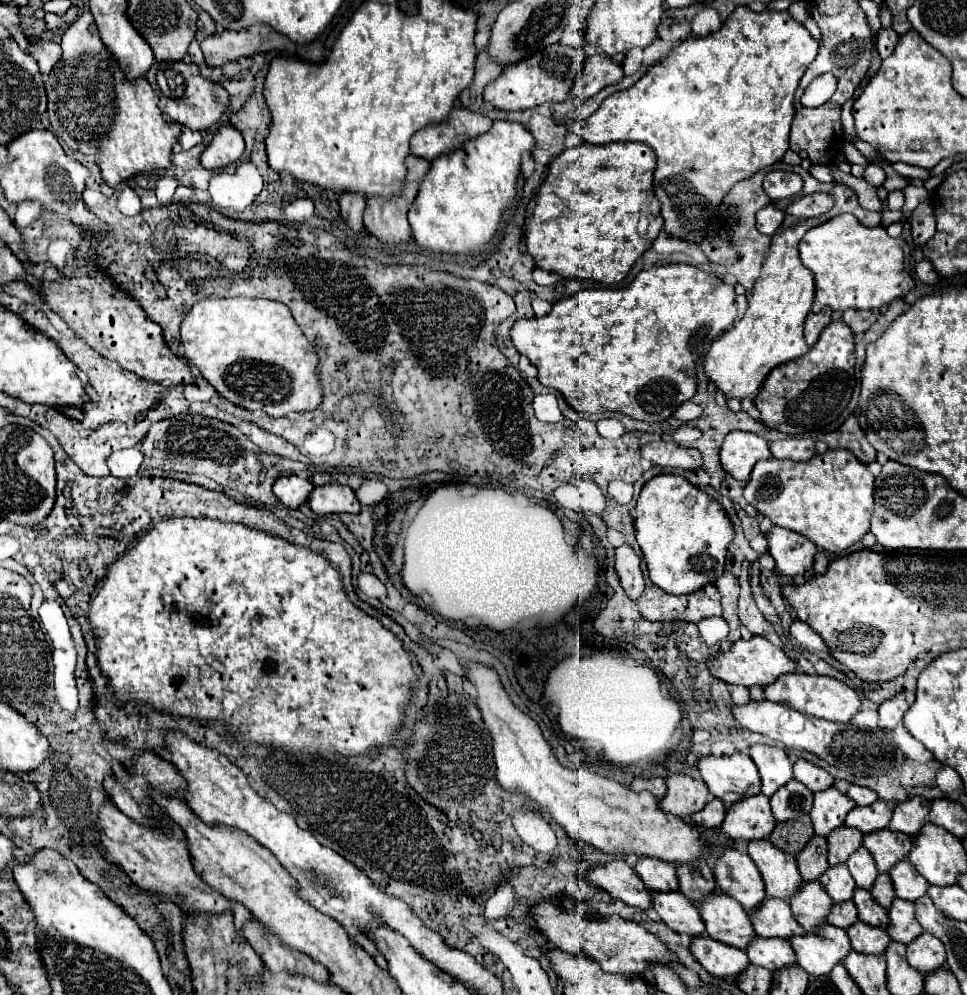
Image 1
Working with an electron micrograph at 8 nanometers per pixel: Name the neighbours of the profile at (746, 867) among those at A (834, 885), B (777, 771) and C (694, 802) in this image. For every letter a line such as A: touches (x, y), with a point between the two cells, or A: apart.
A: apart
B: apart
C: apart

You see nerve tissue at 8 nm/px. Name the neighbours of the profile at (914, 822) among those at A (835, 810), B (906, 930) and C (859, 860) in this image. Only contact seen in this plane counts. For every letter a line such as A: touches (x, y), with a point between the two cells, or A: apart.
A: apart
B: apart
C: apart

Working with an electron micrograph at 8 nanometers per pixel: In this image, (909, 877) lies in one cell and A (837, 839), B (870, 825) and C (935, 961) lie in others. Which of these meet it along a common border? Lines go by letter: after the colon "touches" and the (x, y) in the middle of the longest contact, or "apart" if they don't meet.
A: apart
B: apart
C: apart

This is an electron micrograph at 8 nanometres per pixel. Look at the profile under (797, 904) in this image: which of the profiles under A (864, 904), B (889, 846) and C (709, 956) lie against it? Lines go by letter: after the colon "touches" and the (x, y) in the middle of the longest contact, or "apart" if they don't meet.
A: apart
B: apart
C: apart

